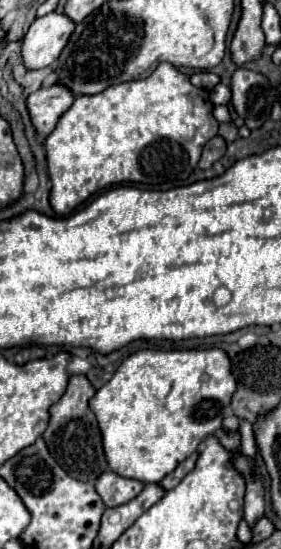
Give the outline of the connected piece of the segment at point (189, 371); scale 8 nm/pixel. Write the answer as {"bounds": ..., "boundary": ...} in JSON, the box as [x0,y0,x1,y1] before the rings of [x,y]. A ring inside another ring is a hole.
{"bounds":[90,349,234,483],"boundary":[[[190,349],[190,351],[140,351],[136,355],[130,355],[112,375],[112,379],[96,391],[96,395],[90,399],[90,409],[94,411],[96,419],[98,419],[98,427],[102,431],[102,445],[104,445],[104,453],[108,459],[108,465],[114,473],[122,475],[122,477],[130,477],[130,479],[138,479],[142,483],[158,483],[162,481],[170,471],[176,469],[178,463],[182,463],[186,457],[190,457],[198,445],[202,443],[202,439],[206,439],[206,435],[212,435],[216,429],[222,427],[222,421],[226,417],[226,411],[230,411],[230,399],[234,395],[234,375],[230,371],[230,357],[226,355],[224,349]]]}

